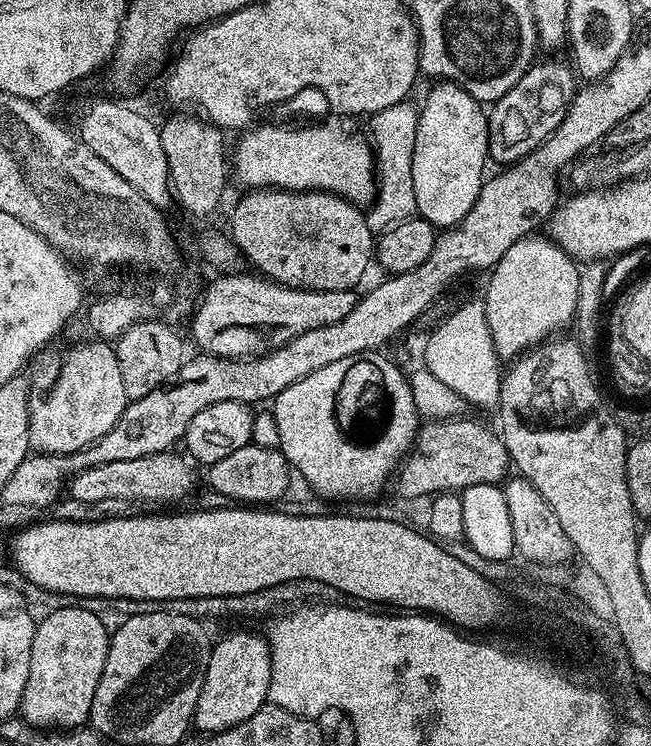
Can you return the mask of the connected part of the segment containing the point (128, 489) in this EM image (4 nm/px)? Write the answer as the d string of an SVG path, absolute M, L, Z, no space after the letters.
M169 450L146 458L130 458L130 462L106 462L102 466L83 468L71 477L72 496L80 504L104 504L107 500L141 500L144 504L172 504L175 500L190 495L192 487L196 484L196 476L191 468L193 465L183 455L175 456L174 453L175 451Z

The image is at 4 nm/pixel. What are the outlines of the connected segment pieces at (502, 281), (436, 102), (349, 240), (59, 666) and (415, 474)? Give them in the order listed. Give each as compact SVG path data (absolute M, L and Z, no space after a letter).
M529 234L524 239L514 242L514 246L510 246L510 250L502 254L495 268L491 269L488 293L483 293L482 296L493 346L501 361L511 362L541 342L547 341L553 334L559 333L556 331L563 324L571 325L576 314L580 272L577 261L562 251L557 244L553 244L551 239L536 235Z
M436 82L431 86L424 108L422 104L419 109L412 177L417 213L443 230L466 218L484 185L484 160L489 159L488 118L480 101L459 84Z
M248 190L243 193L245 196L232 208L232 217L228 220L227 235L230 237L236 249L240 252L245 261L253 264L257 273L271 278L278 284L285 284L287 288L305 288L305 290L352 290L356 283L368 272L368 263L371 265L374 260L374 235L366 221L364 212L351 201L342 196L335 196L332 192L286 192L283 190Z
M60 608L52 612L43 621L37 623L34 642L30 646L30 674L26 678L26 690L22 694L19 715L28 724L32 724L37 730L75 730L85 723L92 715L92 703L94 702L94 690L98 690L98 678L102 678L102 666L106 666L106 654L108 653L108 642L110 639L110 628L107 628L94 613L88 608Z
M437 419L425 423L416 433L416 443L395 477L396 488L406 499L428 498L441 490L463 490L479 484L499 485L509 475L510 461L503 439L486 425L464 419Z

